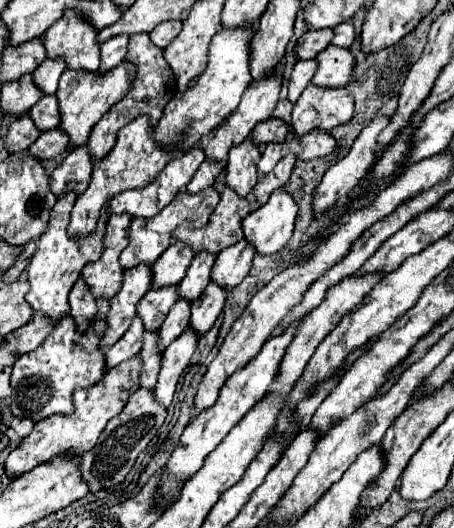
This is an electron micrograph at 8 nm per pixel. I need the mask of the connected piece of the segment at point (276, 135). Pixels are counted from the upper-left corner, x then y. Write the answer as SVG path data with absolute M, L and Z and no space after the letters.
M270 116L268 120L262 120L260 124L256 124L252 138L258 144L268 144L268 142L284 142L288 134L288 126L284 120Z

